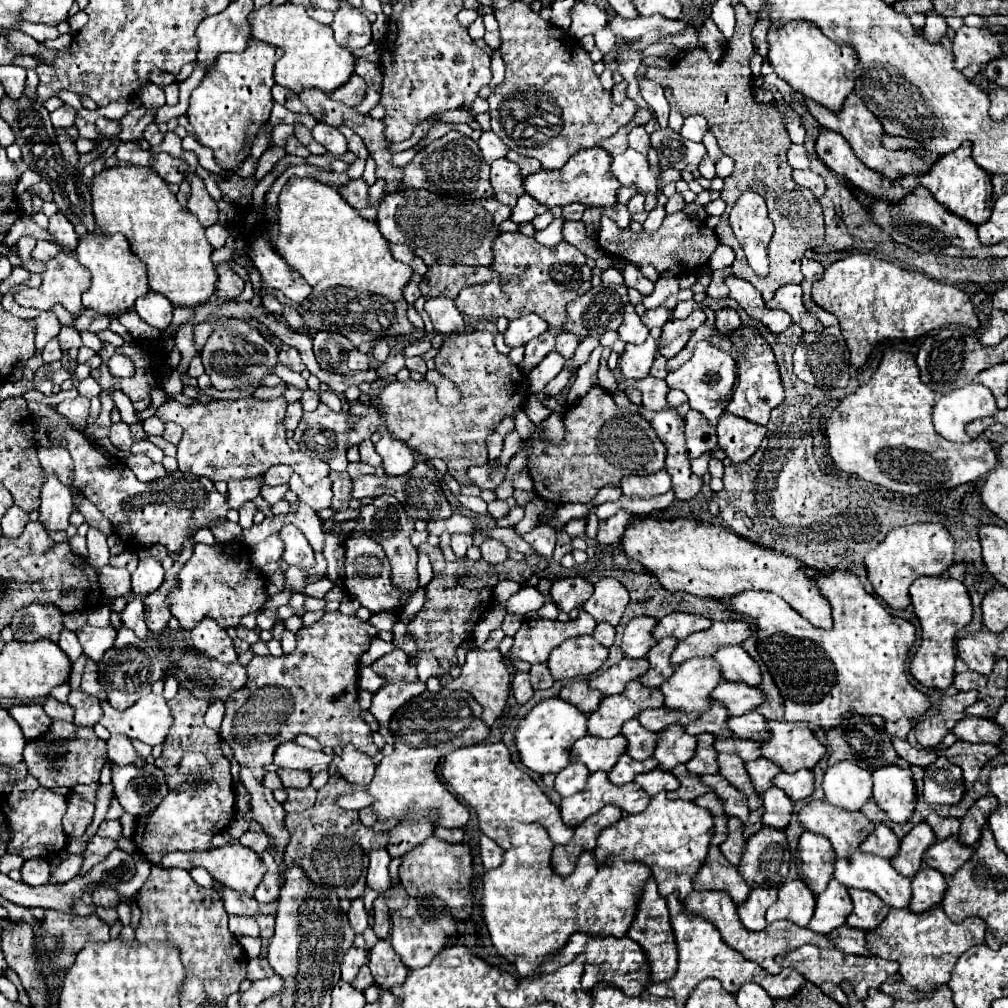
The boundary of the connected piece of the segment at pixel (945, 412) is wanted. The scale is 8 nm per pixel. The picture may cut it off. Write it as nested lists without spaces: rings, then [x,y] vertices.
[[[970,383],[962,389],[942,395],[934,405],[934,427],[952,443],[972,441],[966,435],[966,425],[974,419],[992,417],[998,411],[992,391],[980,383]]]

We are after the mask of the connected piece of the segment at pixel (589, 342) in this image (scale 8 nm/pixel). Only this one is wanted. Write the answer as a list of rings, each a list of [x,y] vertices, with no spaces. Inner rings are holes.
[[[586,337],[578,347],[576,347],[576,351],[574,351],[574,357],[568,361],[568,365],[572,367],[572,369],[578,369],[578,367],[582,367],[586,361],[588,361],[588,357],[590,357],[590,353],[594,351],[598,347],[598,339],[596,337]]]

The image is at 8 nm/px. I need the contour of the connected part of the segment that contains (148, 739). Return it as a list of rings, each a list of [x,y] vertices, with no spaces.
[[[146,695],[126,711],[116,711],[108,701],[102,703],[104,715],[98,721],[110,733],[124,733],[148,745],[158,745],[166,739],[172,725],[172,713],[162,695]]]

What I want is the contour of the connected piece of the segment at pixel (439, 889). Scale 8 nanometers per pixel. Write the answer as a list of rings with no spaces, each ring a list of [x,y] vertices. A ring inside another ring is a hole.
[[[428,837],[412,851],[404,855],[404,861],[398,869],[400,885],[410,897],[438,897],[448,903],[456,919],[466,921],[472,915],[472,851],[464,843],[446,843],[438,837]]]

